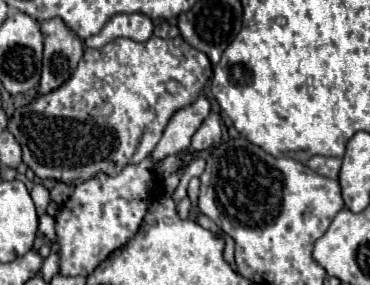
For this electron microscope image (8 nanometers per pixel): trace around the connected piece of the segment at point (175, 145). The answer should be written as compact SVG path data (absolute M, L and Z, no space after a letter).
M202 94L196 102L192 102L188 108L178 110L172 120L168 122L158 146L152 150L152 160L162 162L170 154L178 154L188 148L192 134L202 124L202 120L210 114L210 102Z

